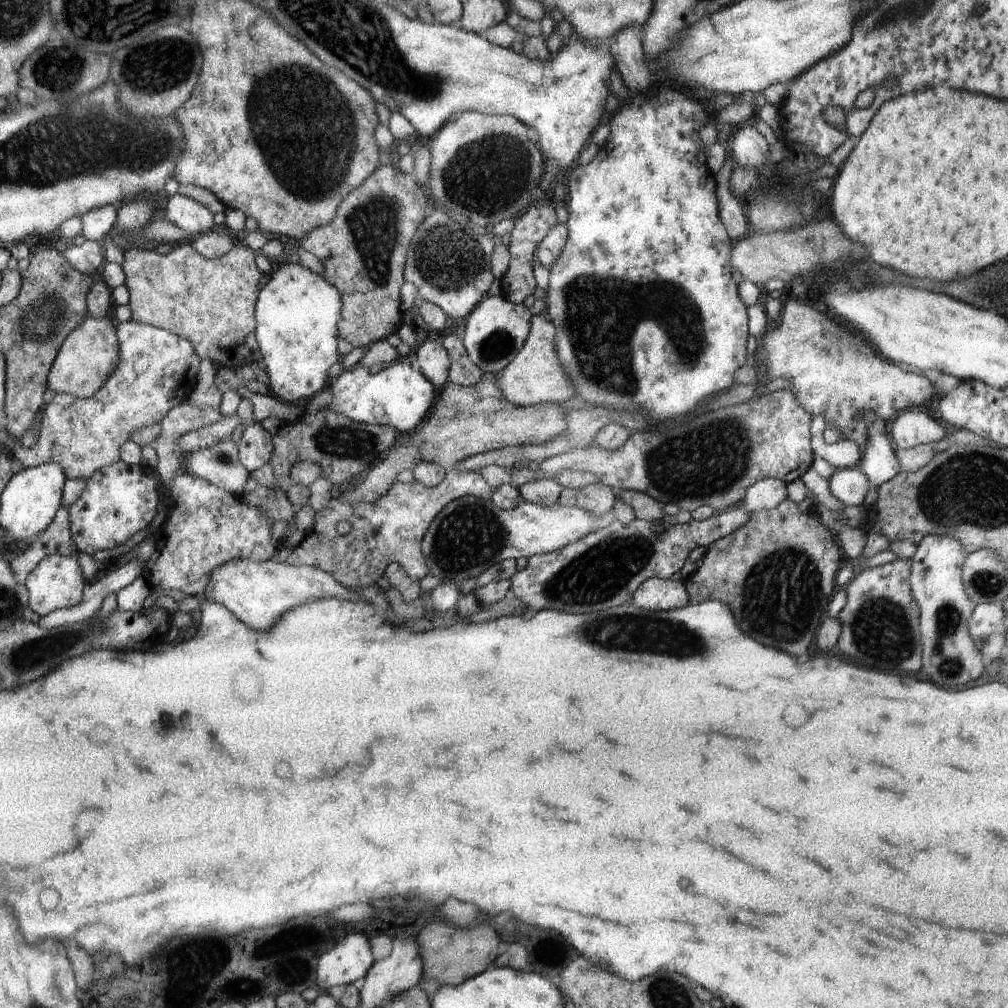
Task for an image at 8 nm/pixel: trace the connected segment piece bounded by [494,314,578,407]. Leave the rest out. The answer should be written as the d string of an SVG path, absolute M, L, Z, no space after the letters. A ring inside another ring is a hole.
M545 314L532 315L530 334L524 346L504 370L494 373L494 382L502 390L502 396L510 400L512 404L528 407L536 404L561 403L574 397L577 398L578 394L558 360L558 354L554 348L555 332L554 324Z

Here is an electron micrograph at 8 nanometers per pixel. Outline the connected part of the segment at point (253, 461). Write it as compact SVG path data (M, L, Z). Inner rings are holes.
M256 421L245 424L245 430L238 442L238 458L250 474L270 462L272 438L270 432L262 427L262 423Z

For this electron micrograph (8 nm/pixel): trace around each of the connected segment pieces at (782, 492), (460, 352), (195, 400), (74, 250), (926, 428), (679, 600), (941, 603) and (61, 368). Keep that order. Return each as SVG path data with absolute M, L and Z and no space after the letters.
M770 477L752 483L744 494L744 500L741 500L739 505L746 512L770 510L787 499L787 484L780 479Z
M448 334L442 346L449 356L449 371L447 384L474 386L484 378L485 372L478 368L465 351L463 342L456 336Z
M203 358L200 361L199 375L195 387L187 396L190 406L208 406L208 408L219 408L223 393L214 384L214 378L218 367L212 360Z
M59 239L55 242L54 248L60 251L78 272L91 277L95 277L95 273L100 273L105 256L101 242L85 240L81 246L70 246L68 242Z
M906 409L889 424L888 435L898 449L934 444L945 438L941 425L933 417L917 409Z
M650 578L645 580L633 594L632 602L647 611L668 611L684 608L689 596L684 580Z
M924 536L911 560L910 586L920 610L924 672L942 688L962 686L980 678L987 661L968 632L968 622L977 604L970 600L962 582L962 566L966 562L964 546L950 536Z
M88 315L61 343L52 368L46 376L48 388L56 393L70 394L80 400L94 396L116 370L120 362L119 348L116 328L106 315L98 318Z

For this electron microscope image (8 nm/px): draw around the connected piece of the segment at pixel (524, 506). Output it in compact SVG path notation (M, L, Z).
M462 497L449 502L432 520L421 542L429 574L440 582L457 583L476 578L490 566L505 560L529 559L556 552L593 533L596 520L580 506L544 507L520 500L509 511L498 508L491 499Z

